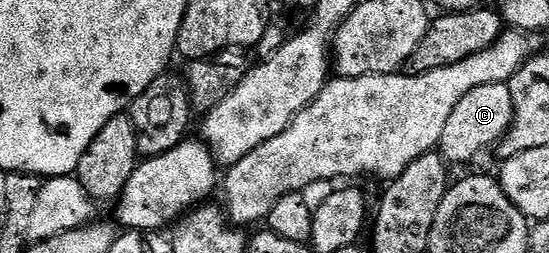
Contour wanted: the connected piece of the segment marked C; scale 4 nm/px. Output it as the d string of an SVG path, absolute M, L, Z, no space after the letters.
M492 83L479 85L479 89L471 89L455 109L451 109L451 117L447 117L447 125L443 125L443 137L439 144L439 154L450 165L469 163L476 155L481 155L489 146L500 144L509 132L513 120L513 102L508 83Z

